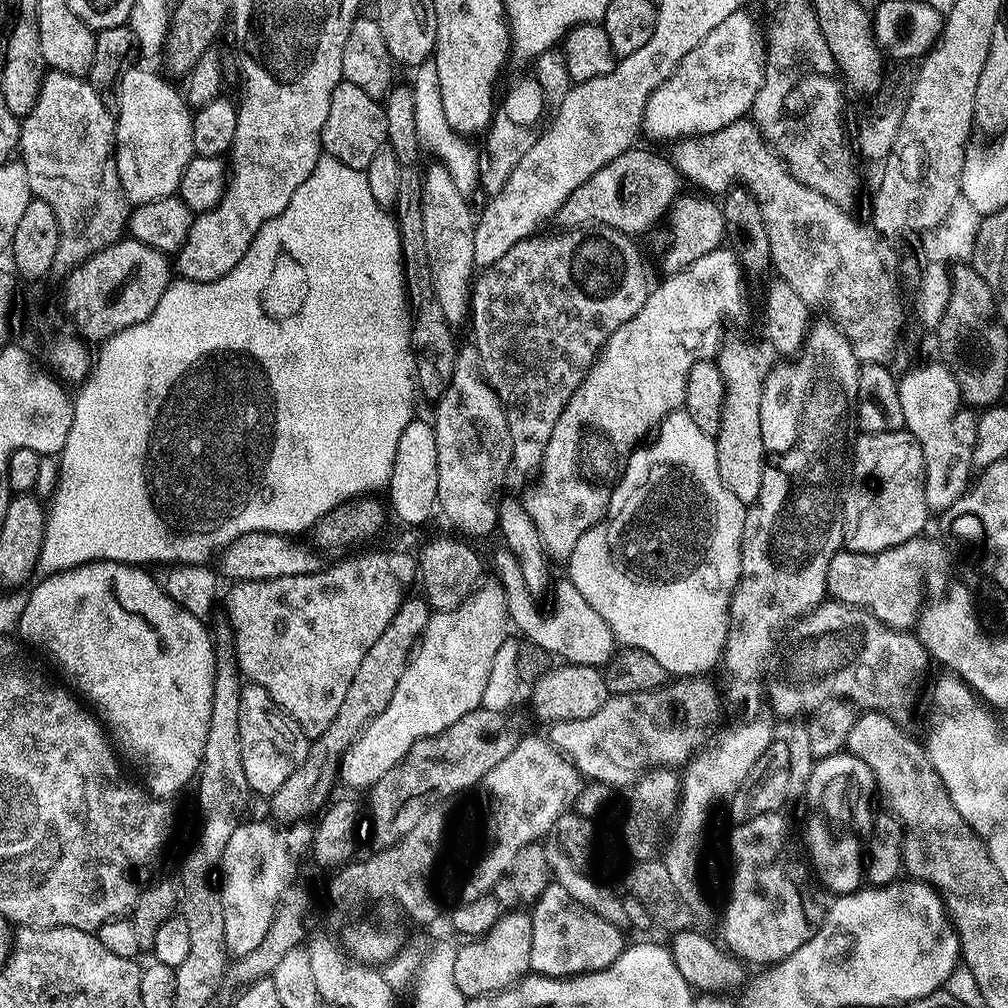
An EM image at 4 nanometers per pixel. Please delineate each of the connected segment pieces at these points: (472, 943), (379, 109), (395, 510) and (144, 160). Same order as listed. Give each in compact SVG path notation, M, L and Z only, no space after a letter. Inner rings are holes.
M505 911L499 922L484 936L469 939L455 949L454 983L466 998L494 996L504 989L519 984L529 975L530 942L532 941L532 918L527 911Z
M346 78L341 80L338 86L334 86L334 94L330 94L330 114L326 114L326 126L322 126L320 135L321 149L327 155L338 158L342 166L364 172L374 154L378 154L387 143L384 104L377 97L366 94L362 86L354 86L354 82Z
M414 418L402 430L402 438L398 438L398 450L394 450L394 466L392 476L386 485L387 503L390 512L404 524L424 524L432 507L437 507L438 501L438 442L436 429L420 418Z
M129 66L120 75L120 116L115 117L116 173L129 205L177 195L180 179L194 155L190 105L168 80L148 68Z

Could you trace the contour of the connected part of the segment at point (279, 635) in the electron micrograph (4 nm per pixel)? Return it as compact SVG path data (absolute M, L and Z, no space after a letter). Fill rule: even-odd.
M374 552L366 556L360 556L357 560L346 560L342 564L332 564L321 567L320 571L314 574L294 574L293 576L283 576L273 580L241 580L231 585L228 592L228 620L232 623L232 628L236 631L234 639L234 655L237 665L245 677L251 683L262 686L266 694L276 703L277 708L288 717L291 723L298 725L310 738L322 738L330 730L330 722L334 722L334 714L338 714L342 706L342 698L346 698L346 690L353 680L358 666L362 663L362 658L366 658L366 650L378 642L378 634L390 626L390 618L400 609L400 604L406 598L408 587L412 584L412 579L418 576L418 560L415 555L407 556L404 552Z

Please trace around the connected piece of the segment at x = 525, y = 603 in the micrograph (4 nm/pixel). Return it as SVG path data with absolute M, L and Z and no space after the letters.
M503 546L497 548L497 552L492 556L492 564L496 567L497 578L500 579L497 580L499 587L504 589L508 618L511 627L515 631L517 628L525 641L528 639L530 643L537 644L542 651L549 652L552 656L561 656L561 661L594 668L607 665L617 655L616 635L612 633L602 614L598 614L598 610L594 610L594 606L590 606L590 602L582 598L578 586L574 586L572 580L561 578L557 584L555 581L556 609L553 610L552 616L544 617L536 605L537 597L526 586L526 578L522 578L522 570L518 566L516 556Z

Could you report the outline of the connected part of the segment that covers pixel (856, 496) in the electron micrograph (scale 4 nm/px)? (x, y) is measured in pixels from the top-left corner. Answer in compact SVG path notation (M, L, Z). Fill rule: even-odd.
M906 430L899 432L865 432L857 435L854 443L850 448L850 480L852 476L852 485L847 485L846 491L842 496L842 511L844 513L844 543L843 547L849 552L881 552L882 550L890 550L890 546L898 546L907 540L913 540L915 536L921 535L925 531L924 528L928 524L928 516L930 517L930 509L926 502L926 494L924 493L924 455L920 449L920 443L912 437Z

